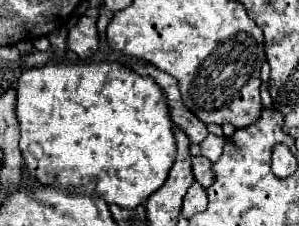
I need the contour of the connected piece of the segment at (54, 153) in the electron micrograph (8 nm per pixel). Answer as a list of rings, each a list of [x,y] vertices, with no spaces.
[[[75,63],[75,65],[43,65],[43,67],[35,67],[35,69],[27,69],[21,73],[19,81],[17,81],[17,119],[21,125],[21,141],[19,141],[19,149],[23,153],[25,165],[29,175],[43,187],[53,187],[53,189],[61,189],[61,191],[69,191],[69,189],[77,189],[89,183],[91,177],[97,177],[97,195],[103,197],[107,203],[115,203],[119,207],[137,207],[139,203],[143,203],[151,193],[155,193],[167,179],[167,173],[171,169],[171,165],[175,163],[177,157],[177,149],[175,149],[175,137],[171,131],[171,119],[169,119],[169,111],[165,107],[163,101],[163,93],[159,89],[159,85],[151,79],[151,77],[143,77],[135,71],[131,71],[129,67],[121,65],[121,63]]]

